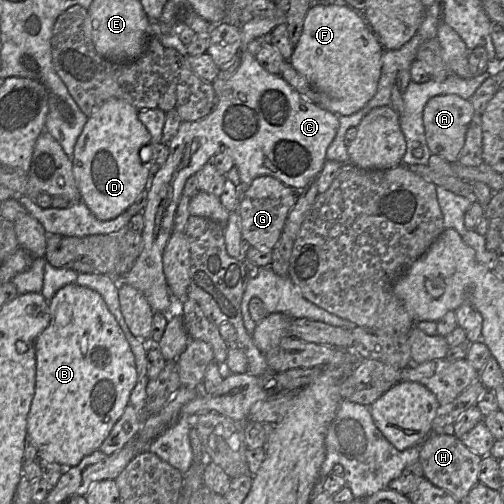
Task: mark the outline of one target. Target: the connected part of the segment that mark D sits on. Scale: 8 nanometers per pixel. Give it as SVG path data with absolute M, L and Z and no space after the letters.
M108 99L88 117L76 141L73 152L73 174L82 202L99 220L111 220L121 215L146 188L152 163L142 162L139 151L143 146L150 143L151 135L140 122L138 113L139 110L125 100Z

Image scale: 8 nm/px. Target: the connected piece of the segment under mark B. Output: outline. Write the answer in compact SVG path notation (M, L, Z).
M76 283L68 284L59 289L49 301L49 310L50 323L36 339L35 394L27 417L27 436L37 449L38 459L55 462L62 467L74 467L77 466L85 456L99 450L114 424L119 420L129 404L130 394L137 381L135 357L117 320L108 309L102 296L95 290L79 286Z

